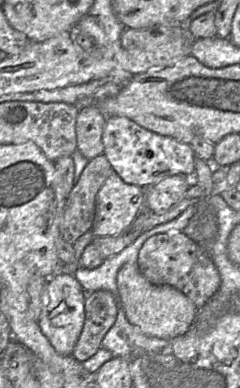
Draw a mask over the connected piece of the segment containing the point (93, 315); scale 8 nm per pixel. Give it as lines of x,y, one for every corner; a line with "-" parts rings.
106,290
86,294
85,320
71,356
83,363
101,347
102,340
115,323
117,306
113,295

